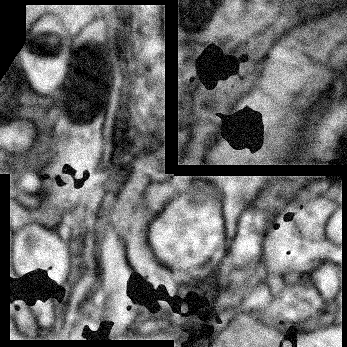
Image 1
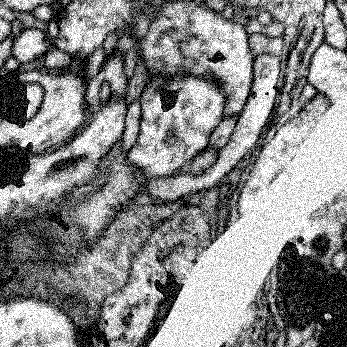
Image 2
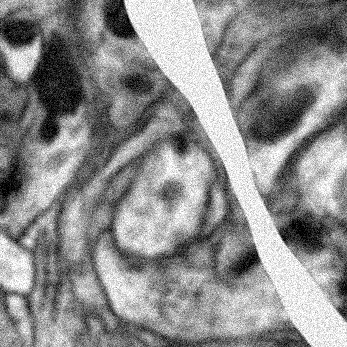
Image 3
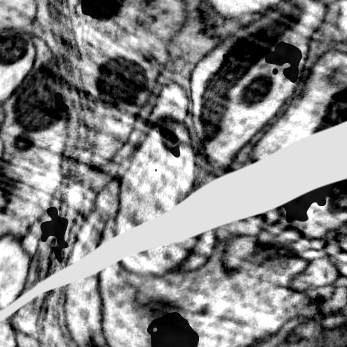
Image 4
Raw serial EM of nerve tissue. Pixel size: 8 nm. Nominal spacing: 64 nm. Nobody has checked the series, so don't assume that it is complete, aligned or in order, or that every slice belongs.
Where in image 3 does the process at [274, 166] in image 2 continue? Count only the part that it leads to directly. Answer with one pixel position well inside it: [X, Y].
[54, 150]

